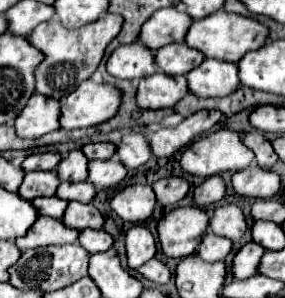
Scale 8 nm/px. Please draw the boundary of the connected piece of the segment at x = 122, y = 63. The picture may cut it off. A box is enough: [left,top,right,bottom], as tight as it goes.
[106,41,156,81]

